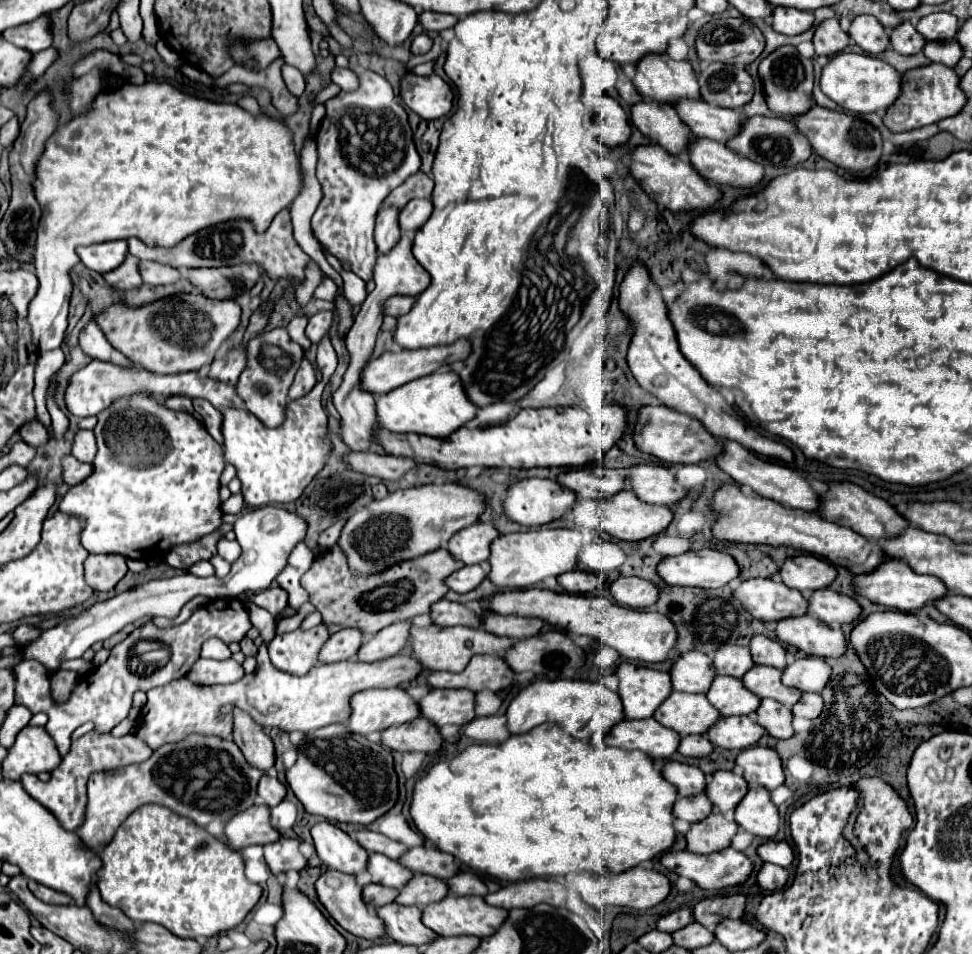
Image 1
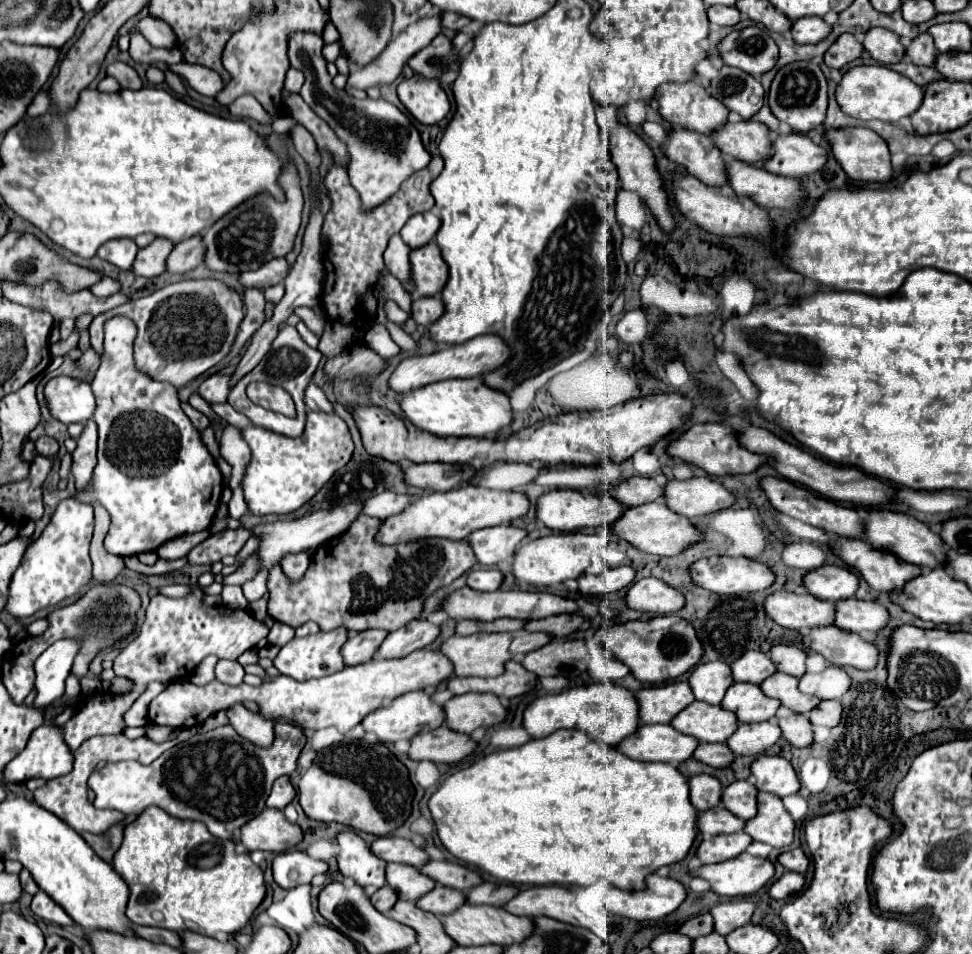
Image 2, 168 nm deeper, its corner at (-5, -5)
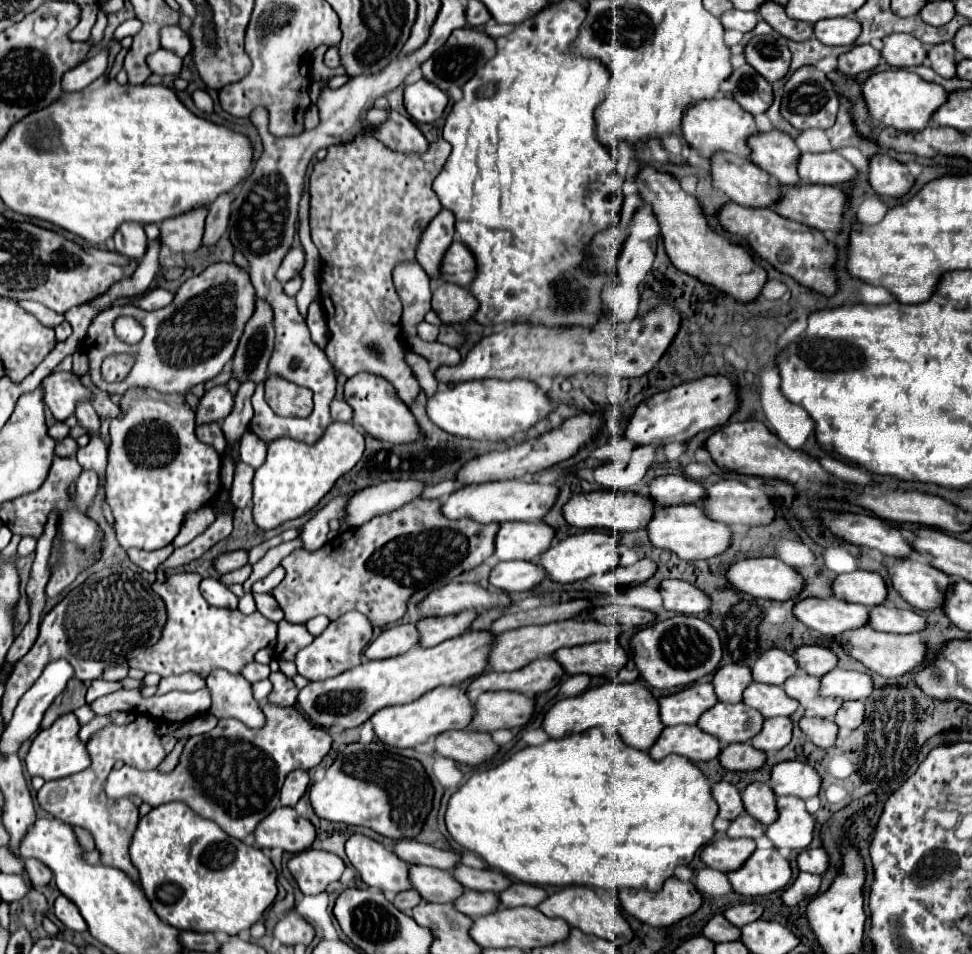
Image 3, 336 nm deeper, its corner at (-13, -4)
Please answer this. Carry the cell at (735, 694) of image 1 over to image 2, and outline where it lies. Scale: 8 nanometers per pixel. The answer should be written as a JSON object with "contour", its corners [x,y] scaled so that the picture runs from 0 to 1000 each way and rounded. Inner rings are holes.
{"contour":[[[753,716],[741,737],[747,745],[753,745],[761,758],[792,756],[802,741],[802,735],[790,733],[776,716]]]}

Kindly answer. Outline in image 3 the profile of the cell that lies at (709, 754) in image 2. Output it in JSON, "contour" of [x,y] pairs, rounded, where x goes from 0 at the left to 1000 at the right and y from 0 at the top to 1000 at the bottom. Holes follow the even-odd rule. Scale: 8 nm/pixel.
{"contour":[[[751,780],[741,788],[741,799],[747,807],[755,809],[782,807],[788,799],[788,788],[778,786],[772,780]]]}

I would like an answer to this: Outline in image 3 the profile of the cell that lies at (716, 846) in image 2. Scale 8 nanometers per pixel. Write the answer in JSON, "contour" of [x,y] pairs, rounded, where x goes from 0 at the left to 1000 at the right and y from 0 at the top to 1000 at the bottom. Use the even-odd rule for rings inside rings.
{"contour":[[[743,878],[724,887],[724,891],[720,893],[720,899],[728,910],[735,910],[741,914],[755,914],[774,897],[776,891],[778,891],[778,883],[772,878],[770,881]]]}

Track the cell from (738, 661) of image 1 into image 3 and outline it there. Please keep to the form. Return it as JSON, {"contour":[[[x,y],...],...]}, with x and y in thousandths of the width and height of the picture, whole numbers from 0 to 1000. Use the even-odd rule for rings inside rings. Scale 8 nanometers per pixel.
{"contour":[[[802,679],[790,681],[790,686],[784,686],[774,698],[776,715],[786,717],[807,717],[817,706],[821,706],[821,696],[817,688]]]}

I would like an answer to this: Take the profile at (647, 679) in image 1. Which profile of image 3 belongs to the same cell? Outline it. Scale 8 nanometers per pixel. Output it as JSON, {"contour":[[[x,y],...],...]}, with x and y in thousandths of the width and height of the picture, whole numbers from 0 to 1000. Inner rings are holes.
{"contour":[[[712,717],[698,727],[679,732],[679,753],[683,761],[716,759],[718,753],[739,736],[730,717]]]}

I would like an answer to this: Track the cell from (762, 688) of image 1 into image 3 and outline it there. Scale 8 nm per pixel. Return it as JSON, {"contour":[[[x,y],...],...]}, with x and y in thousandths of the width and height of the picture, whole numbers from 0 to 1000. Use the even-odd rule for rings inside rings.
{"contour":[[[823,704],[815,711],[811,711],[811,715],[807,715],[805,721],[815,732],[819,732],[823,736],[823,740],[827,740],[833,748],[840,748],[846,753],[858,753],[868,736],[866,732],[844,730],[844,711],[833,709],[829,704]]]}

